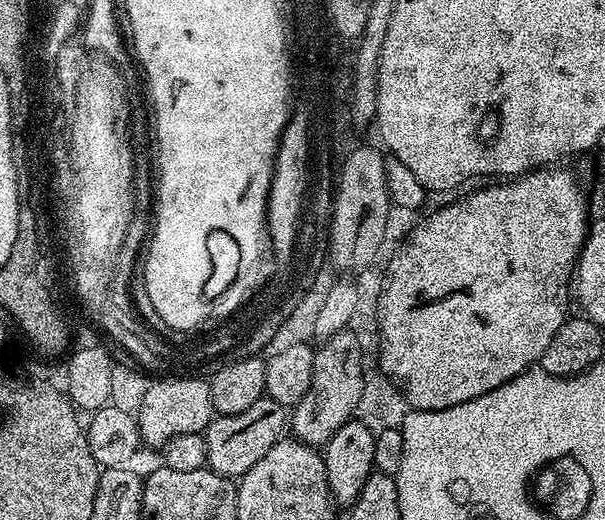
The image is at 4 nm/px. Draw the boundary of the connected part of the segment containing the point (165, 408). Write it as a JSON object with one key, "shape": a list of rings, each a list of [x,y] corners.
{"shape":[[[185,375],[178,380],[162,379],[166,378],[160,378],[157,384],[156,381],[149,383],[140,411],[135,413],[141,441],[156,450],[163,449],[164,445],[182,434],[203,433],[214,416],[207,379],[194,375]]]}

